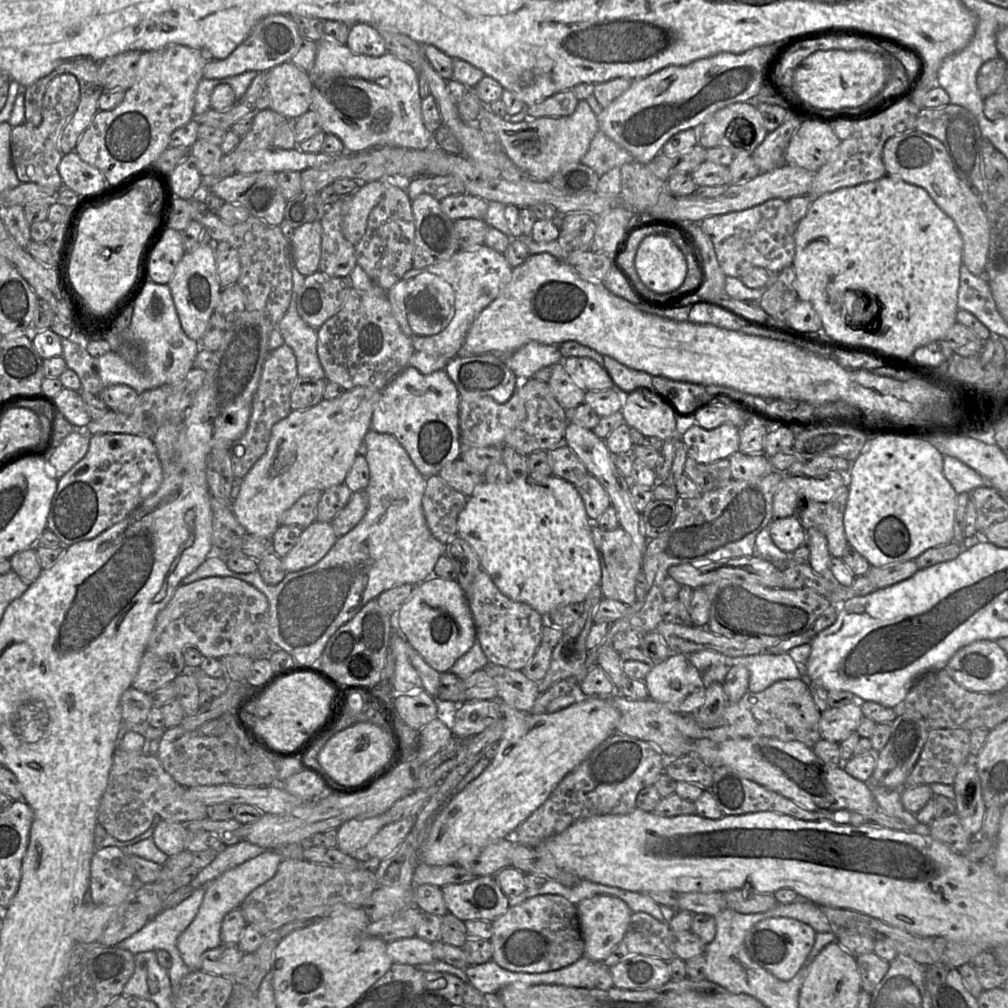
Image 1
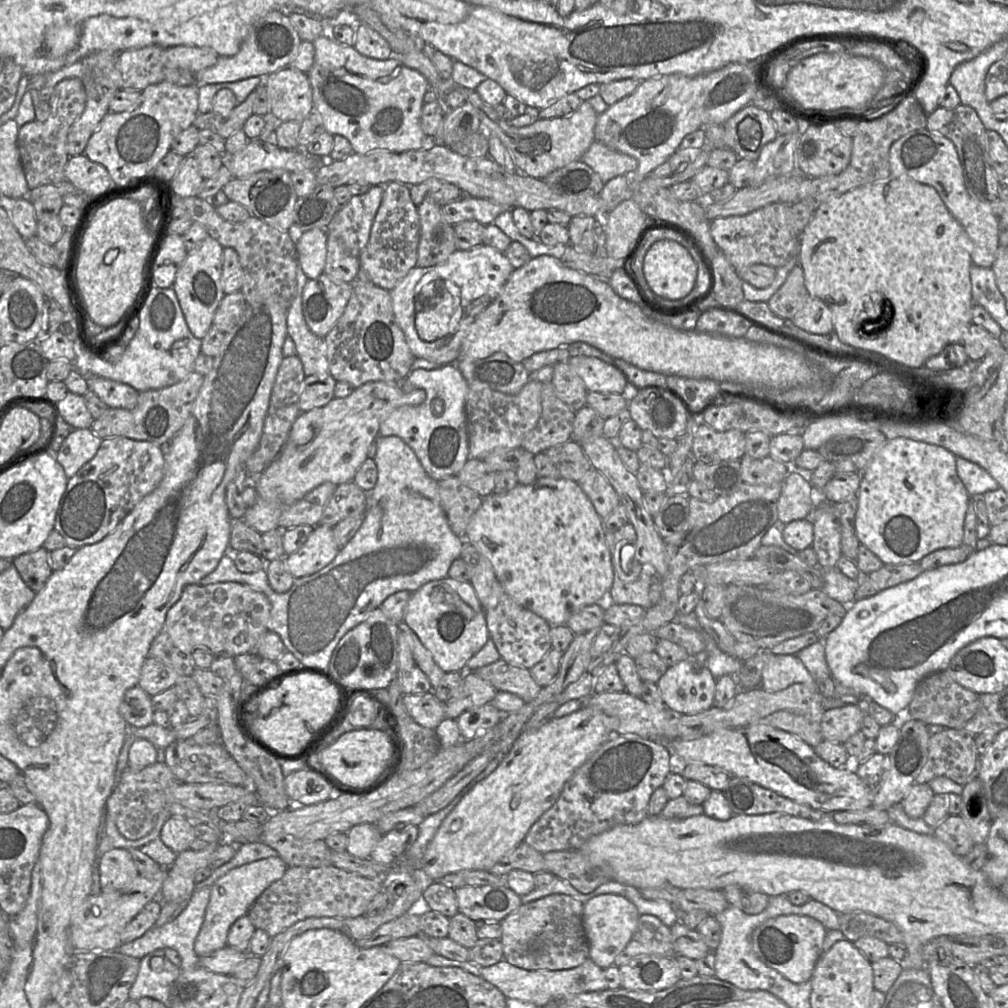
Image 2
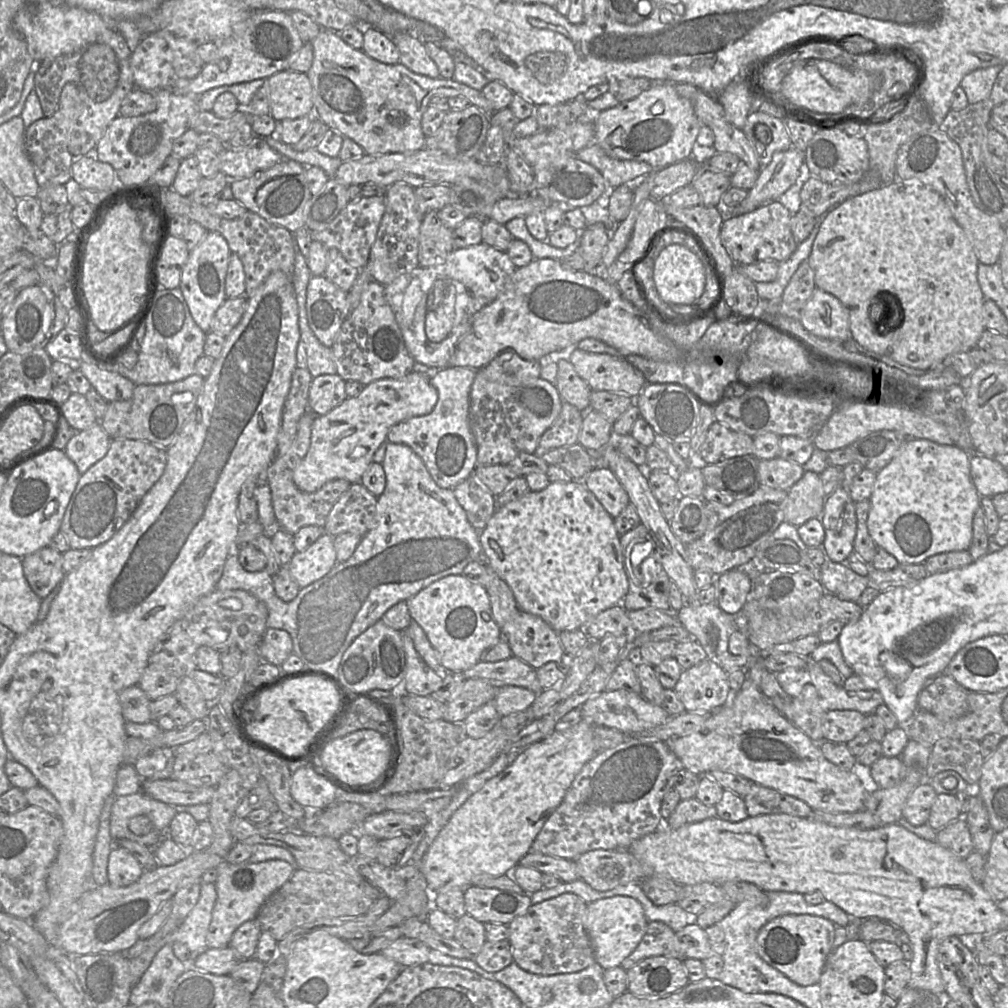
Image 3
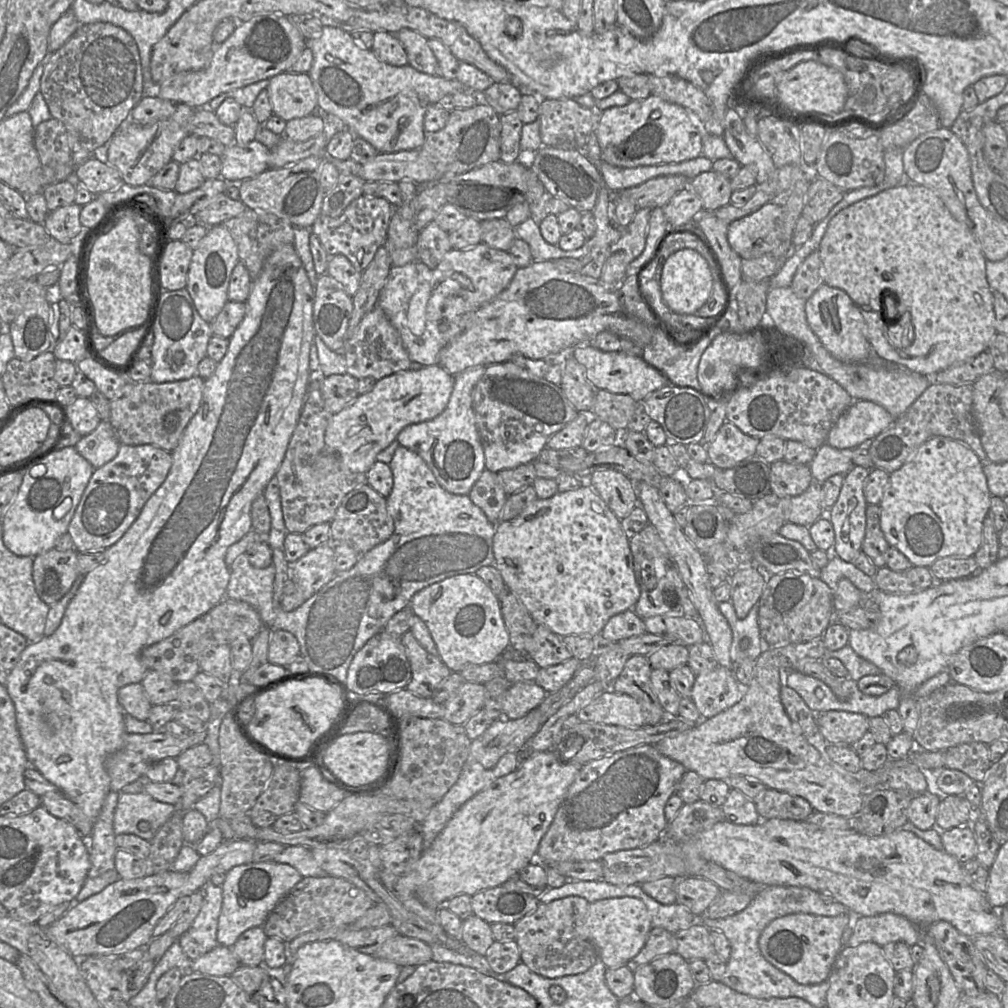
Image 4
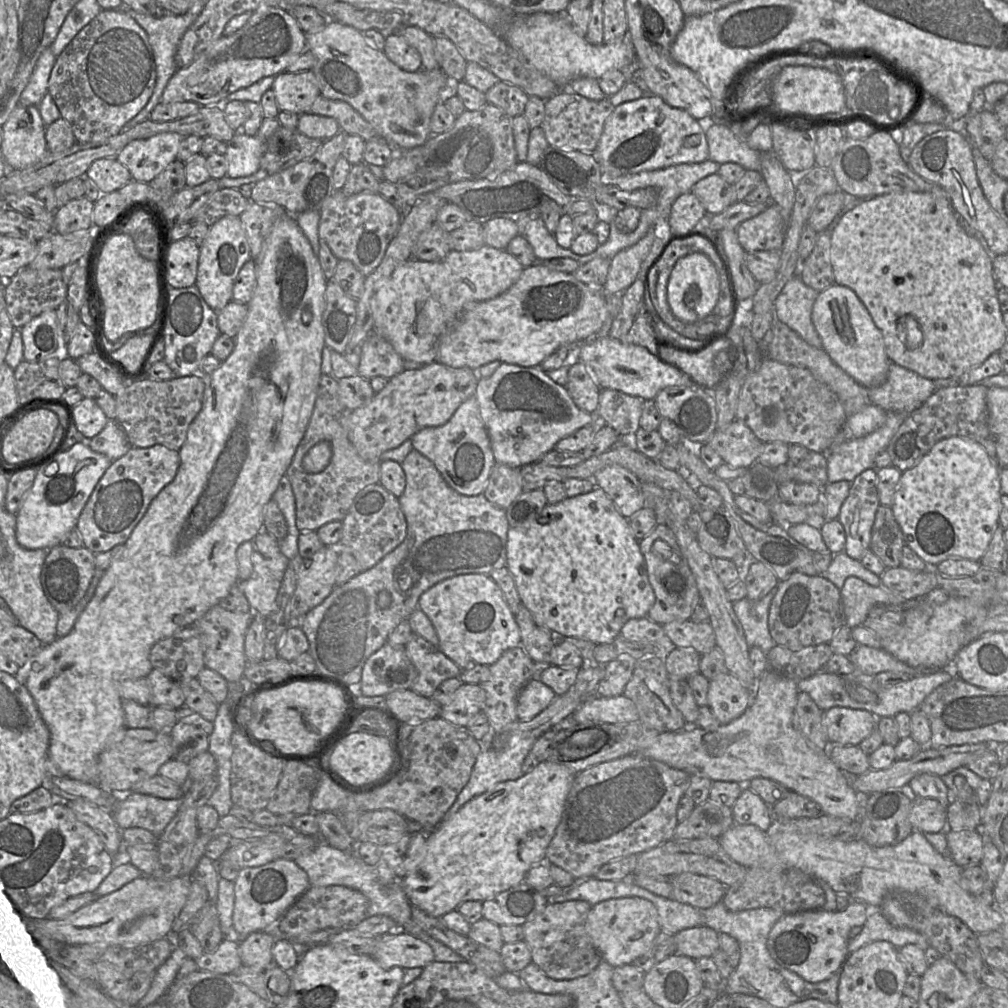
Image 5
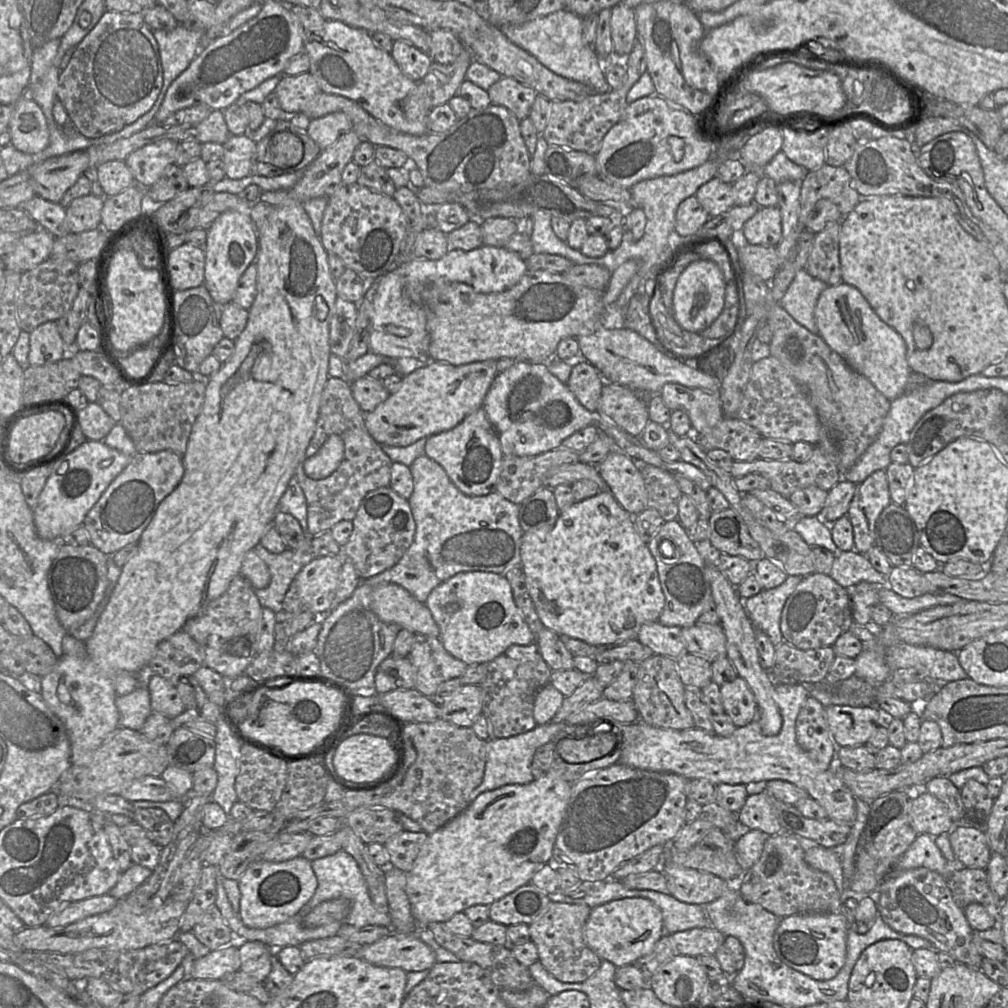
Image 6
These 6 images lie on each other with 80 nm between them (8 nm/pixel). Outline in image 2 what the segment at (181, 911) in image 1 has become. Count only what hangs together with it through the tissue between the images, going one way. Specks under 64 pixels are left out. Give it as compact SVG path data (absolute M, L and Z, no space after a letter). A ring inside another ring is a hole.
M211 887L195 890L183 911L175 919L160 927L152 927L144 935L131 942L120 944L117 951L141 959L155 950L173 948L179 953L181 959L179 965L181 972L197 967L199 957L194 951L194 943L204 921L210 894Z

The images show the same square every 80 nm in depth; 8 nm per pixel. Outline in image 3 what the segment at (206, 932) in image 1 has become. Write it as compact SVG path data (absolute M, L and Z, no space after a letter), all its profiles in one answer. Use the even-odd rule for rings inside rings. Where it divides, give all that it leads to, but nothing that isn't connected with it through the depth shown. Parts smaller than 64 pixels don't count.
M283 860L237 864L223 862L218 866L215 884L217 899L212 911L212 919L206 936L208 949L229 946L235 930L244 922L253 920L265 901L277 891L294 873L295 869Z

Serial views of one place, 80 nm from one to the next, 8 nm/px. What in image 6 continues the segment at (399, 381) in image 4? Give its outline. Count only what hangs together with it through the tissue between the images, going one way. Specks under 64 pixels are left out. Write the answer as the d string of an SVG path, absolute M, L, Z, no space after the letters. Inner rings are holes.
M430 360L426 366L403 376L401 387L373 411L365 413L369 434L381 446L408 446L421 438L450 430L483 407L485 396L499 374L497 360L455 366Z

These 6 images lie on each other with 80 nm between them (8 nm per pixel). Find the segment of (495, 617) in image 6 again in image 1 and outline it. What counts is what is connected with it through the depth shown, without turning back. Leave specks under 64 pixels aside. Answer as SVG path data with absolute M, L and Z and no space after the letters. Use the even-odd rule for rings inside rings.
M429 577L415 586L411 597L406 600L396 614L398 633L410 644L423 659L439 673L448 672L454 663L476 642L476 633L463 588L456 580Z

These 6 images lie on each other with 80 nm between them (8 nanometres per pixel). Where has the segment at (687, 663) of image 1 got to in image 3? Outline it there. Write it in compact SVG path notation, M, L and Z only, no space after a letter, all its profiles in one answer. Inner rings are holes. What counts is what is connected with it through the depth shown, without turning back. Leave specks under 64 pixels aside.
M709 659L683 670L673 691L691 713L715 712L732 697L727 673Z

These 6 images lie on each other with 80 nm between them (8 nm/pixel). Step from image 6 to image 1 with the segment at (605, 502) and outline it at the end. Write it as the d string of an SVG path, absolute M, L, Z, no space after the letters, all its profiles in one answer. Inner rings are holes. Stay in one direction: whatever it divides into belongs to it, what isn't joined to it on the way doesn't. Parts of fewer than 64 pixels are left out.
M530 472L522 479L510 480L506 484L490 484L484 481L477 486L457 519L457 535L465 539L477 553L481 568L484 569L500 591L513 601L529 605L541 616L551 610L575 603L583 603L590 590L600 584L601 562L592 536L592 521L588 518L583 500L577 489L569 482L553 475L543 476Z

